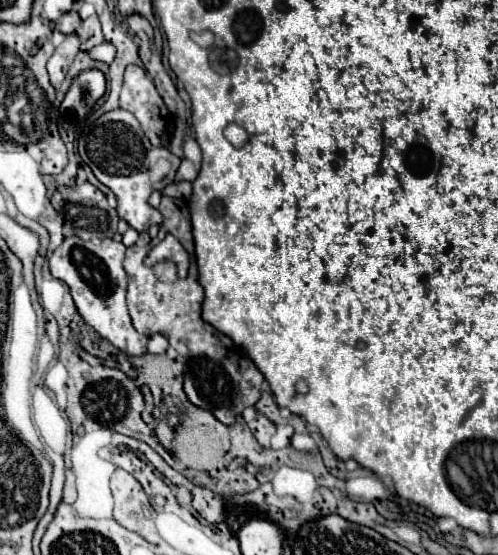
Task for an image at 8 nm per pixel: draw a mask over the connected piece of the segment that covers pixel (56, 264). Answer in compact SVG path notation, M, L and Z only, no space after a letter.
M67 237L49 257L51 275L65 281L71 289L71 297L77 305L77 311L103 339L111 341L127 355L143 355L147 351L147 337L141 335L131 321L131 315L125 305L127 291L127 273L123 269L125 245L113 239L101 241L83 241L81 237Z

